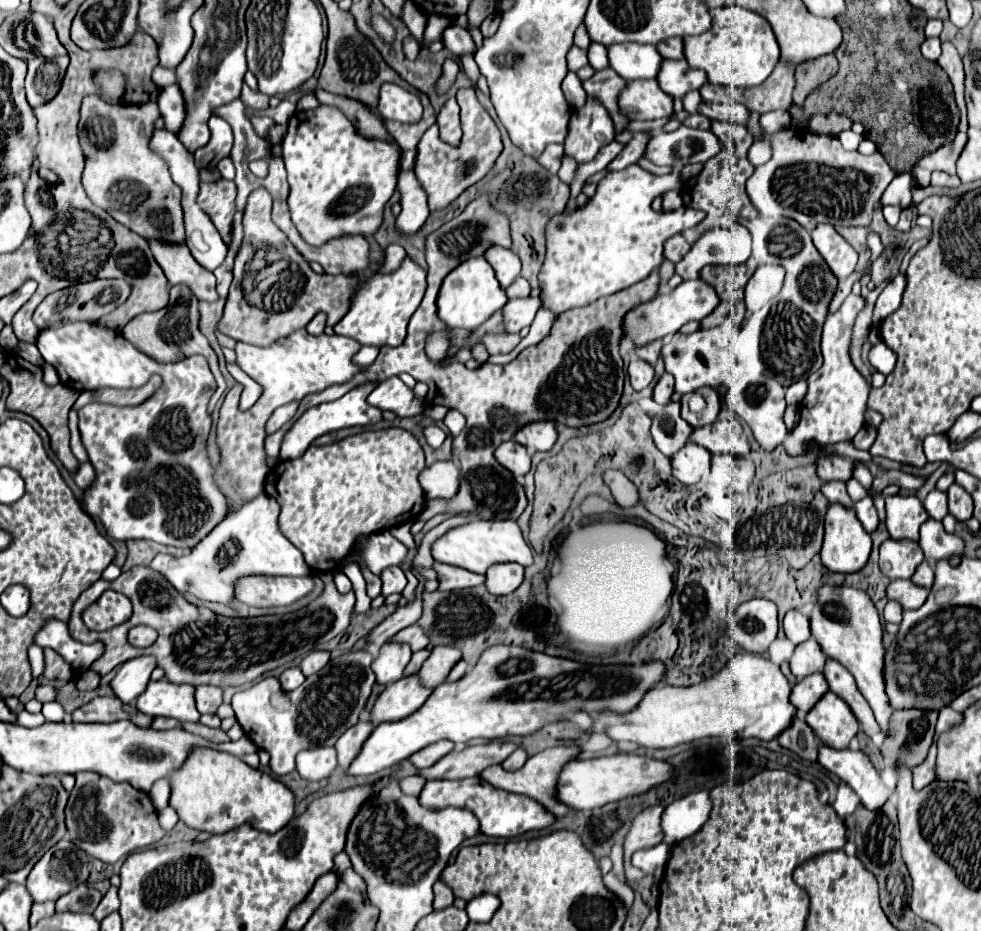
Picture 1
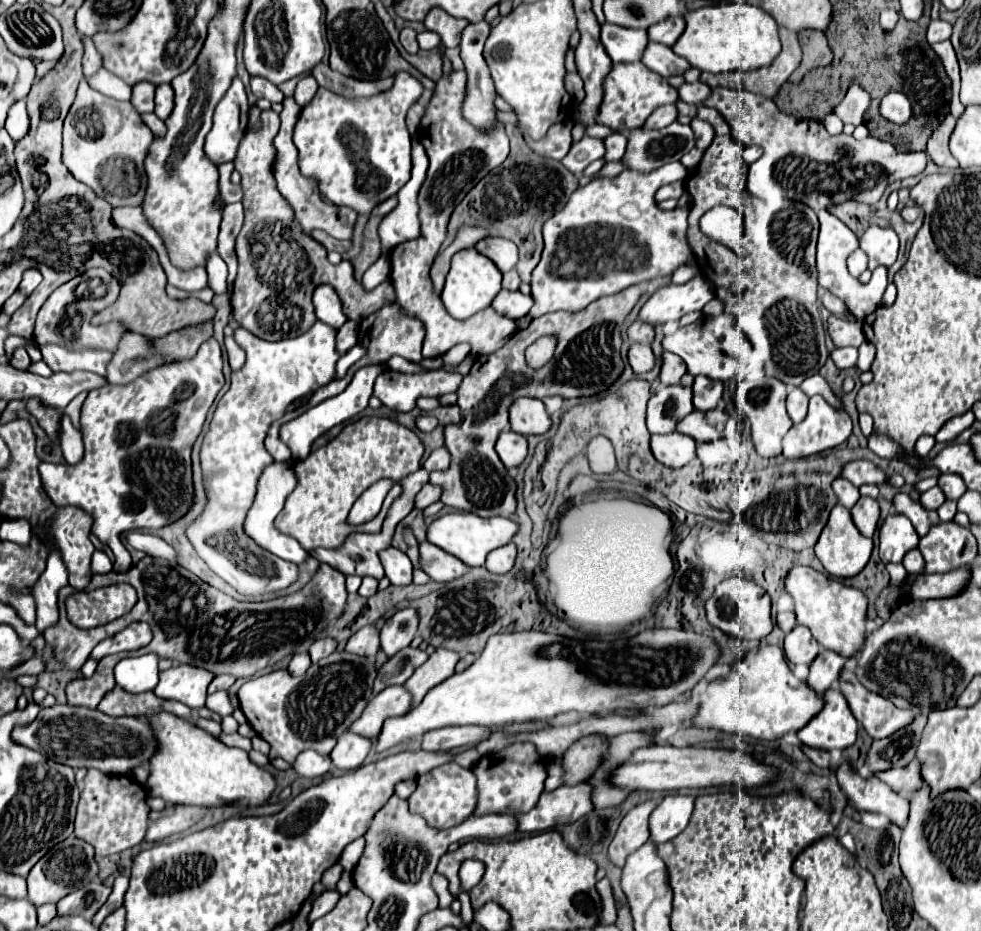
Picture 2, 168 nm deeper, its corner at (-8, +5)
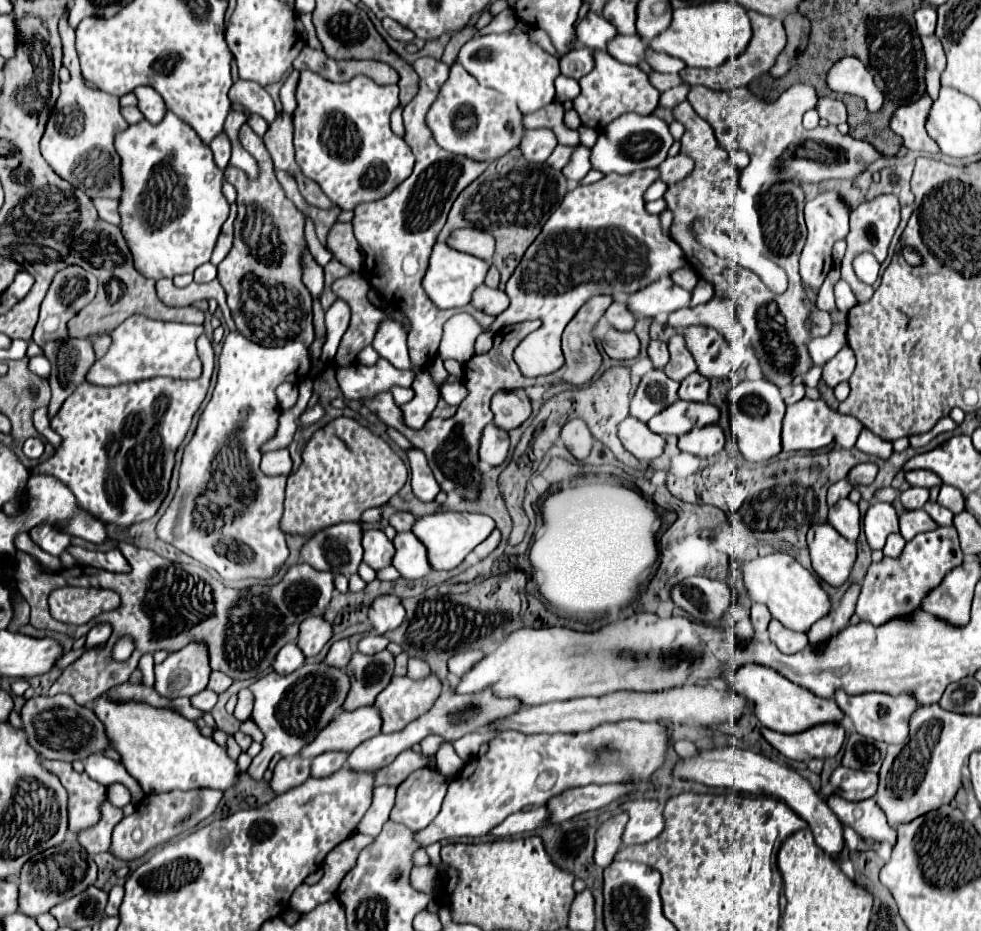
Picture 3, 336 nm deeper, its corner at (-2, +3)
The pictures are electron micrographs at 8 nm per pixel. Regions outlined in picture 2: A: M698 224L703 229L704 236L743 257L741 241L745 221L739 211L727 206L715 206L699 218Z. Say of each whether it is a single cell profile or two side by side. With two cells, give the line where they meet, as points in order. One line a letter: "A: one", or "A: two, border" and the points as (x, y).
A: one

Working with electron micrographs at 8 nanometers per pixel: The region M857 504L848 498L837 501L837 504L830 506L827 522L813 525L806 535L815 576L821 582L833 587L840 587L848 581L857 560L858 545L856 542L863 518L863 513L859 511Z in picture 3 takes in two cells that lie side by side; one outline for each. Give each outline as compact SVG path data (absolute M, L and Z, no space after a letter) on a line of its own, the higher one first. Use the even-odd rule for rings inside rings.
M848 498L837 501L837 504L830 506L826 520L845 539L853 542L857 542L863 518L863 513L859 511L857 504Z
M828 522L813 525L806 540L815 576L833 587L847 582L857 560L857 543L845 539Z

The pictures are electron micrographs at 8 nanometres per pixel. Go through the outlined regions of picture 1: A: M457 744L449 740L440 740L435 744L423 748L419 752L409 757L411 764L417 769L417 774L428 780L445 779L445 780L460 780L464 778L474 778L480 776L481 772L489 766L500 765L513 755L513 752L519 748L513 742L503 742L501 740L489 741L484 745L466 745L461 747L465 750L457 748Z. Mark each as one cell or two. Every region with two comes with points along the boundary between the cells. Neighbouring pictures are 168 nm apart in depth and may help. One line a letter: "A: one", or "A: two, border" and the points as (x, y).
A: two, border (455, 749), (449, 751), (429, 767), (425, 767), (417, 772)

